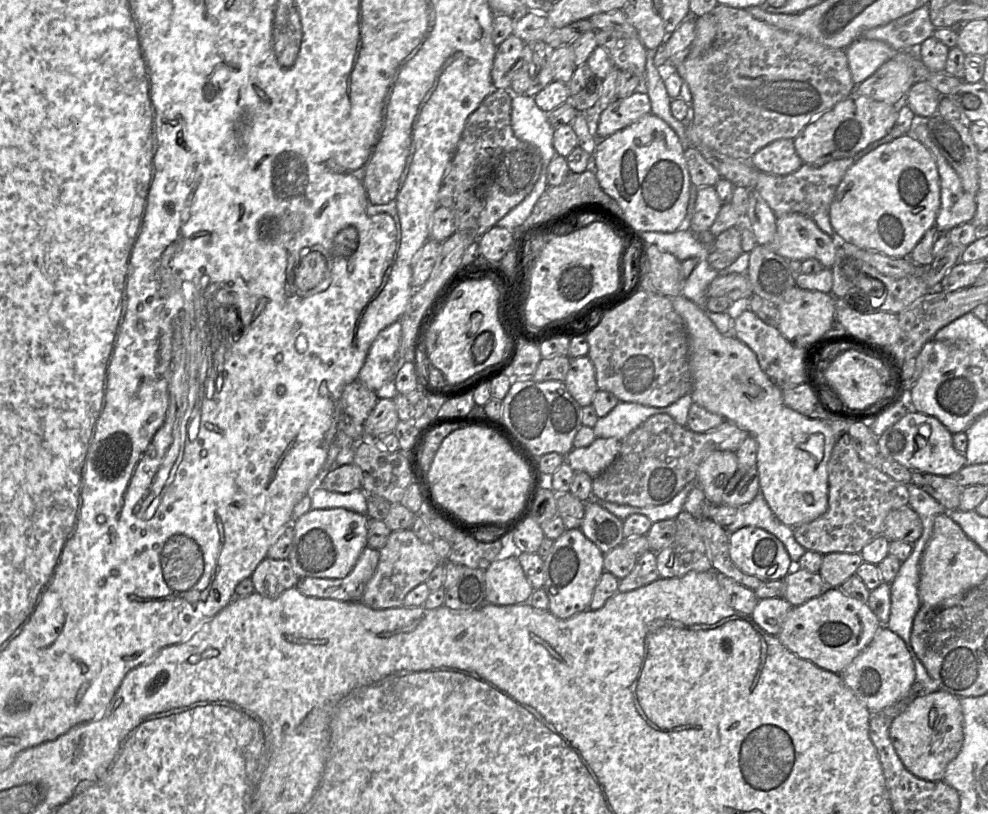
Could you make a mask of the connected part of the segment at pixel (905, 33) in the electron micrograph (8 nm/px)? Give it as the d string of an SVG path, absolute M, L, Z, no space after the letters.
M927 4L883 26L866 31L863 37L885 42L896 51L916 51L924 41L932 37L935 29Z

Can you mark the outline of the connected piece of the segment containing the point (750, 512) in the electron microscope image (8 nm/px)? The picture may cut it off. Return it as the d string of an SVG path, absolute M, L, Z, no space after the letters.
M760 491L749 504L738 507L736 519L724 528L733 533L746 526L759 527L775 535L784 544L793 563L807 551L795 540L793 529L776 517Z

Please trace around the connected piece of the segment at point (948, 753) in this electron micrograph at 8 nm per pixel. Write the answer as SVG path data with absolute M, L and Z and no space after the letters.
M944 690L915 695L907 708L892 721L889 737L909 772L927 781L943 780L947 765L959 754L963 744L960 697Z

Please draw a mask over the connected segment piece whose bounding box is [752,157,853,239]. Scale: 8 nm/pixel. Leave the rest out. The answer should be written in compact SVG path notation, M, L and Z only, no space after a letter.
M853 158L829 161L821 166L803 164L798 170L787 175L759 172L758 180L752 191L757 192L769 205L776 217L787 213L800 213L811 218L816 225L833 239L838 239L830 224L830 204L835 190Z

